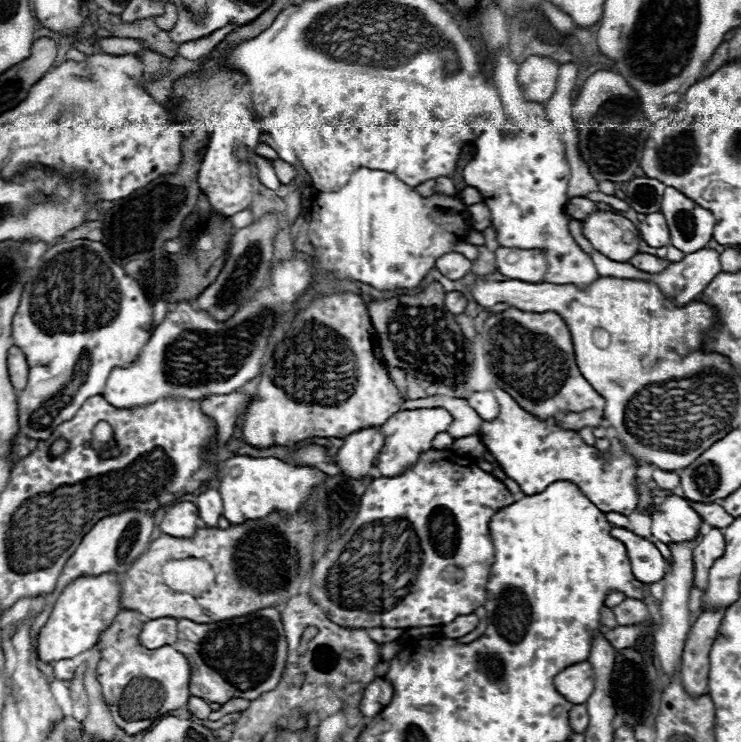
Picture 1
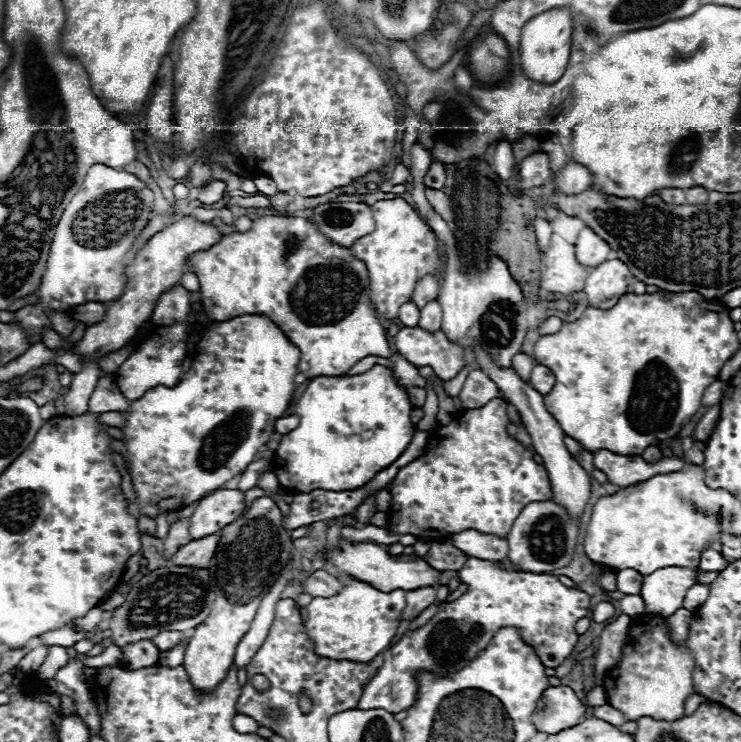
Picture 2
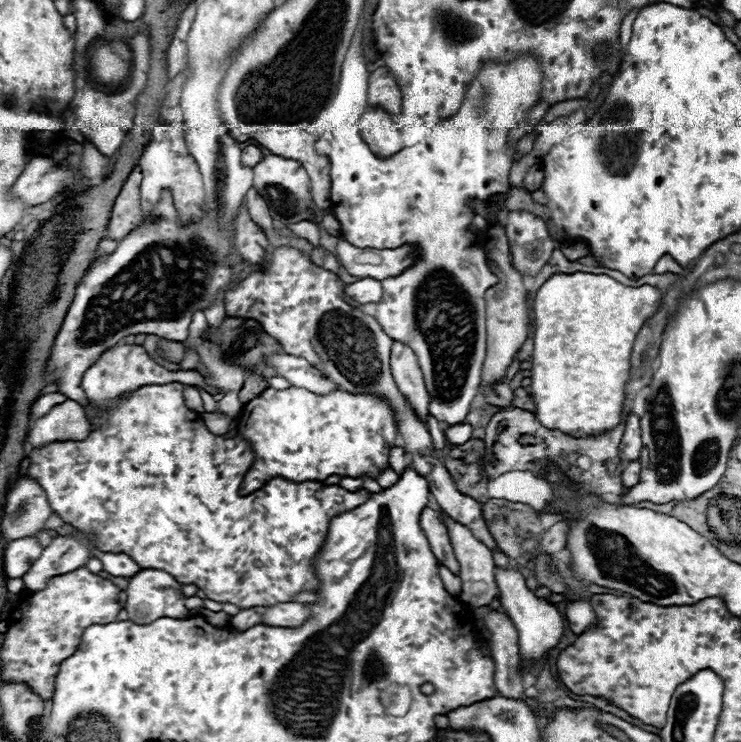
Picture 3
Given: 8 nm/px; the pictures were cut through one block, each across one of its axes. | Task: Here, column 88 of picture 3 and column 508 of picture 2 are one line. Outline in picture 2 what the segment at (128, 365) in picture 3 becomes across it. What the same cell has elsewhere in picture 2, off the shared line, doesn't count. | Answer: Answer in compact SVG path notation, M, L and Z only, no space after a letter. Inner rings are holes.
M474 346L474 358L480 366L480 370L484 370L494 382L496 386L500 388L502 396L506 396L508 402L512 402L516 406L516 410L520 412L522 416L522 422L528 430L528 434L532 436L532 446L536 450L536 454L540 454L544 458L544 468L548 470L548 476L550 476L550 482L552 482L552 490L554 490L554 500L558 504L562 504L572 516L580 518L586 504L588 504L588 498L590 498L590 476L586 474L586 470L576 462L574 456L570 456L570 452L566 450L564 446L564 430L556 424L556 420L552 418L552 414L546 410L544 402L542 402L542 394L536 392L532 386L528 386L518 374L514 368L500 368L492 354L488 354L486 350L482 350L482 346Z

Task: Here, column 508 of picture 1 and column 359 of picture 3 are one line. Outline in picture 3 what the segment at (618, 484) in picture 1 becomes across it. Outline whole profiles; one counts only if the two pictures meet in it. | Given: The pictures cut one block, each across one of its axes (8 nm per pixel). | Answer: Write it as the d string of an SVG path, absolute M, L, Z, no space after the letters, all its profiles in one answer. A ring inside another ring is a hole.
M266 388L258 398L250 400L244 406L244 412L248 412L248 416L244 418L242 438L248 440L252 446L254 464L250 466L240 486L242 496L260 490L266 484L266 480L276 476L282 476L296 484L306 480L324 482L328 476L370 476L376 480L378 474L390 466L390 450L396 446L392 410L386 404L386 400L380 400L376 396L352 396L340 390L334 390L330 394L314 394L304 388L286 388L280 392Z

